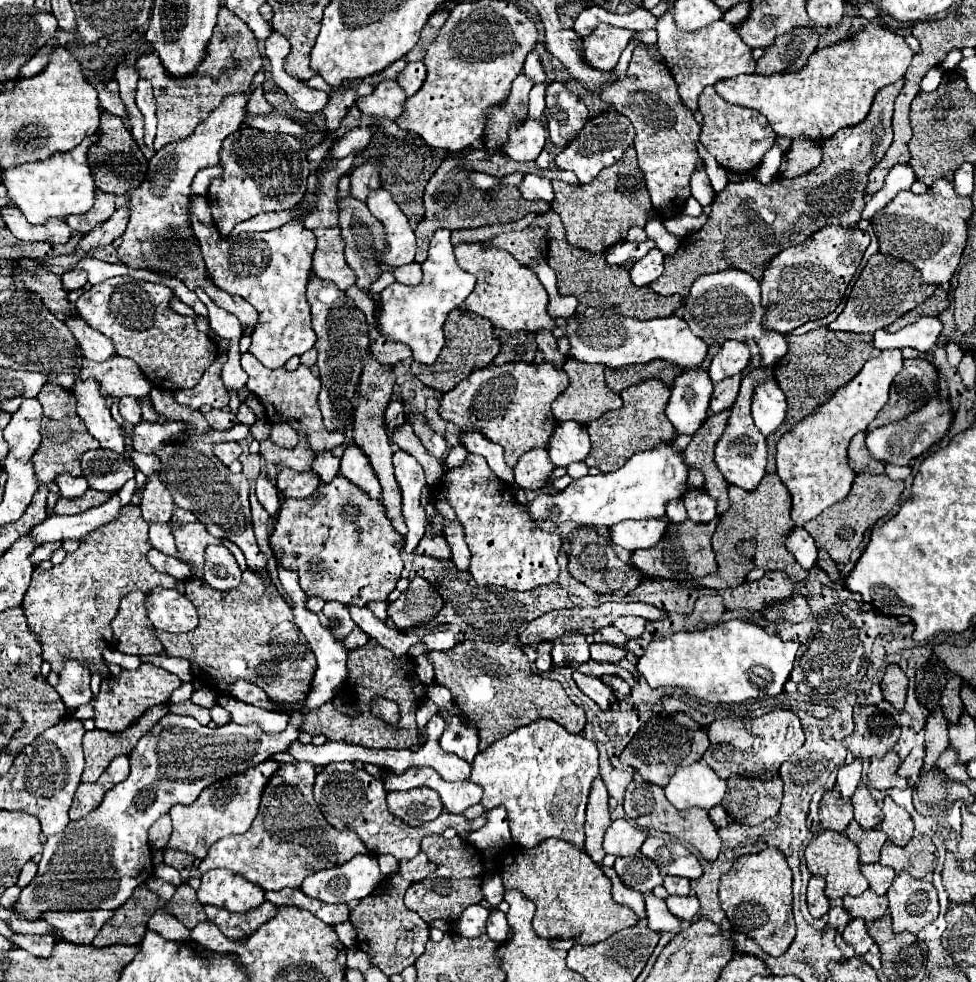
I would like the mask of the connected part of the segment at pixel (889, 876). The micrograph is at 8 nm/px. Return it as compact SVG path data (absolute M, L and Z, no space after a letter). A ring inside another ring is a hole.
M881 863L861 865L861 871L863 871L863 875L869 879L871 889L873 889L877 895L885 895L887 889L891 887L891 883L893 883L893 877L895 877L895 871L889 869L889 867L883 867Z

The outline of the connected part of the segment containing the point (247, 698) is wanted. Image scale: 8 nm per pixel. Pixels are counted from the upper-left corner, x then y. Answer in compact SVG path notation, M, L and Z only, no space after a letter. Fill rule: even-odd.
M237 679L237 683L233 683L229 687L229 695L243 701L243 703L249 703L249 705L255 705L255 707L261 707L261 709L267 709L267 711L281 711L281 713L293 713L297 709L303 707L303 701L297 701L297 703L287 703L287 705L277 705L273 703L271 699L267 699L265 691L245 679Z

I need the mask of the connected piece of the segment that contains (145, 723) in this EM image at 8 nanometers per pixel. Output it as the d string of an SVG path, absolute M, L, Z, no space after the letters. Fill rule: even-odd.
M157 705L151 707L149 711L143 713L143 717L131 725L123 733L109 733L101 729L87 731L83 737L83 749L85 749L85 771L83 771L83 781L95 781L115 759L117 755L127 755L133 751L135 743L169 711L167 705Z

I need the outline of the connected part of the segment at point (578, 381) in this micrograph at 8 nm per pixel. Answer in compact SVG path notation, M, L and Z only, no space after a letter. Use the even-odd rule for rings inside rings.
M567 359L563 369L569 375L569 387L553 403L553 413L557 421L577 421L581 425L587 425L611 409L623 407L621 397L605 385L605 379L603 379L605 365L589 365L589 363L581 363L575 359Z

